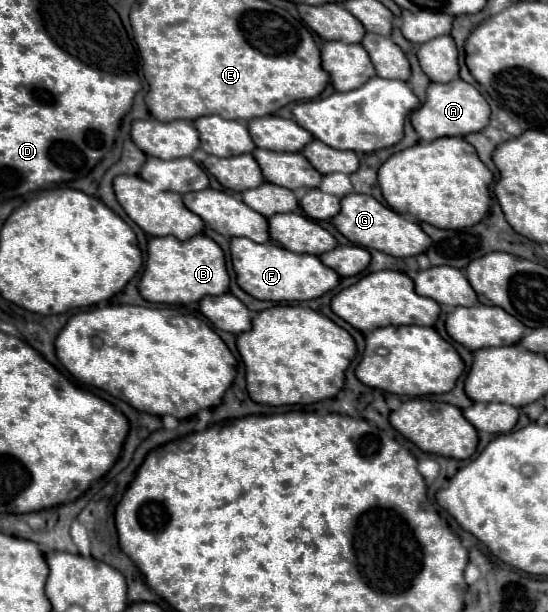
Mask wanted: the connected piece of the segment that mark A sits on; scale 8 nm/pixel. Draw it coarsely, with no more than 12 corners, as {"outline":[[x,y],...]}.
{"outline":[[463,79],[431,83],[411,113],[421,141],[465,137],[489,123]]}

